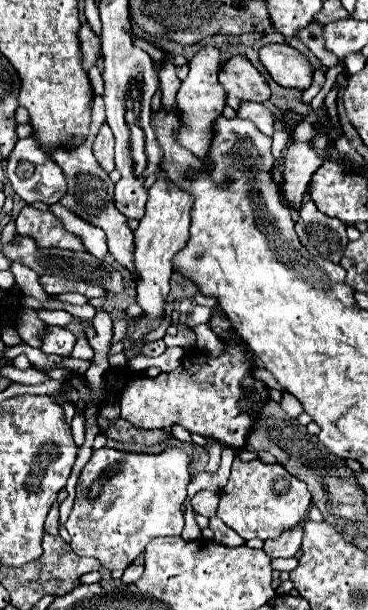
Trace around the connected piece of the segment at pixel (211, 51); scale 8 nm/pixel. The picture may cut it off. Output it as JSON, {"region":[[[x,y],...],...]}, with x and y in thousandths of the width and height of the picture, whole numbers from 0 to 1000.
{"region":[[[584,77],[546,80],[519,100],[514,100],[514,123],[492,136],[492,146],[481,152],[481,172],[497,185],[497,218],[486,221],[486,234],[503,244],[519,244],[535,257],[563,254],[563,231],[573,231],[573,198],[606,185],[611,172],[611,146],[590,133],[590,116],[601,113],[601,90]]]}

